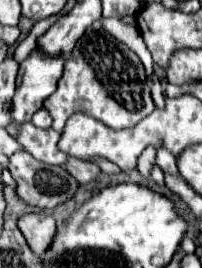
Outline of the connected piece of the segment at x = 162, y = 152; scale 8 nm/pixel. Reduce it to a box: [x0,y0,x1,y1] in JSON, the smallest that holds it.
[156,146,178,176]

